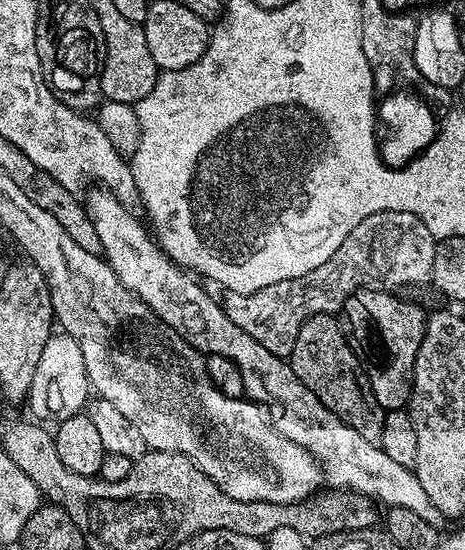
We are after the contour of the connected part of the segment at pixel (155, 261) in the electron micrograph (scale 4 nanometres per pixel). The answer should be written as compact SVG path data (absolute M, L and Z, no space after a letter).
M108 190L96 191L87 193L85 200L83 196L83 207L95 226L95 234L99 234L101 256L127 291L139 297L153 315L198 352L231 358L231 362L239 366L239 374L243 374L245 396L265 409L273 427L283 434L283 438L291 438L291 442L303 446L303 450L317 459L318 465L323 466L324 479L326 476L334 489L358 492L381 506L412 510L432 528L444 529L447 518L439 506L427 498L413 468L399 466L399 462L383 454L380 443L363 438L363 434L351 430L347 422L327 410L327 406L323 406L323 402L319 402L319 398L299 382L291 365L282 357L271 354L267 346L259 346L247 330L239 330L239 326L227 318L224 307L218 301L216 304L196 284L198 281L192 275L186 274L170 260L151 237L146 225L142 221L141 225L129 214L126 205L120 204Z

